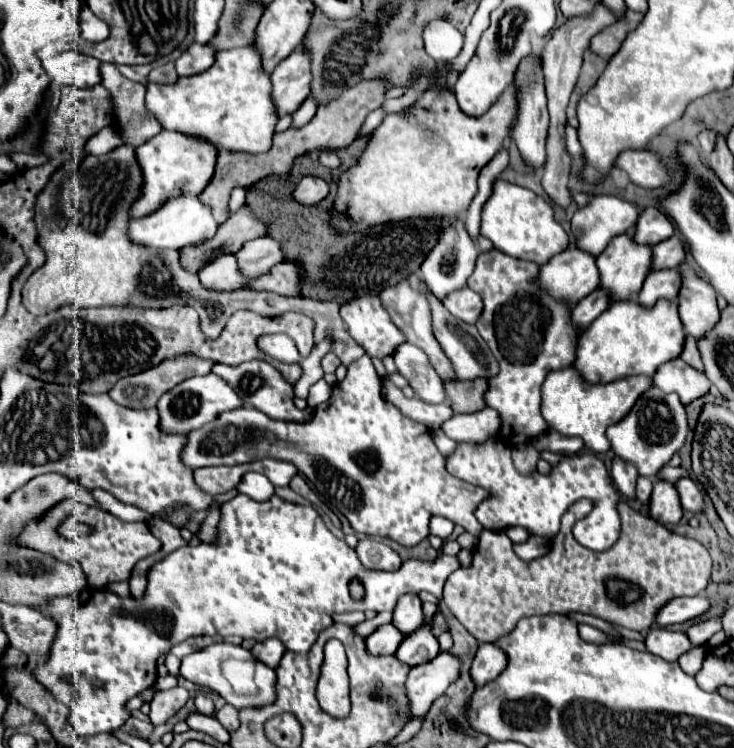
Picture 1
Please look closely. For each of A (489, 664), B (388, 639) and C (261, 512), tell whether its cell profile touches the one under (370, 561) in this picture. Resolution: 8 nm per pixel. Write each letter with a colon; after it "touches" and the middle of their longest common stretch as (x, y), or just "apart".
A: apart
B: apart
C: touches (374, 569)

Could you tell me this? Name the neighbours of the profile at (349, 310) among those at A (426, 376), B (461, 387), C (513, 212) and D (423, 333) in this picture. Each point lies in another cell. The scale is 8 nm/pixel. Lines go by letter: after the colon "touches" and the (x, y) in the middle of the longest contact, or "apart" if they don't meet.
A: touches (397, 346)
B: apart
C: apart
D: touches (391, 319)

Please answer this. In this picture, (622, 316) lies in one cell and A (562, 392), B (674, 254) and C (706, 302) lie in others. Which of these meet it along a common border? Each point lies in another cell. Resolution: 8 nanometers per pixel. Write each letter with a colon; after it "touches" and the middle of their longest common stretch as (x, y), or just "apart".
A: touches (606, 382)
B: apart
C: touches (679, 317)

